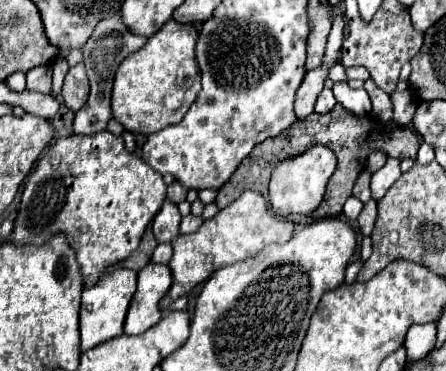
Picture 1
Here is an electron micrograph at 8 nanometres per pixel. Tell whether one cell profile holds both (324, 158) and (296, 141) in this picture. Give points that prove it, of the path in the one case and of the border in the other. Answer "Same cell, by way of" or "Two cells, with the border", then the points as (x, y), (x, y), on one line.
Two cells, with the border (280, 164), (286, 159), (301, 155), (310, 147), (325, 145), (334, 151), (339, 159), (336, 170), (332, 177), (330, 177), (327, 186)

